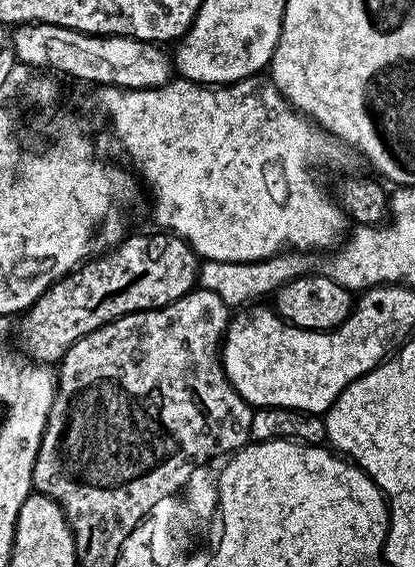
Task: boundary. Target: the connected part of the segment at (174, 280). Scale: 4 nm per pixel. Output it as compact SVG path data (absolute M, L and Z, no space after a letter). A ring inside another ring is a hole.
M162 229L155 232L155 235L131 234L117 247L87 259L82 266L70 271L62 279L55 279L50 288L32 306L26 308L21 316L22 324L19 327L17 324L17 338L18 335L22 338L21 350L39 363L57 364L77 339L108 325L113 319L130 315L134 311L151 311L154 307L166 307L178 299L183 299L189 291L195 290L200 256L180 236L171 235Z

